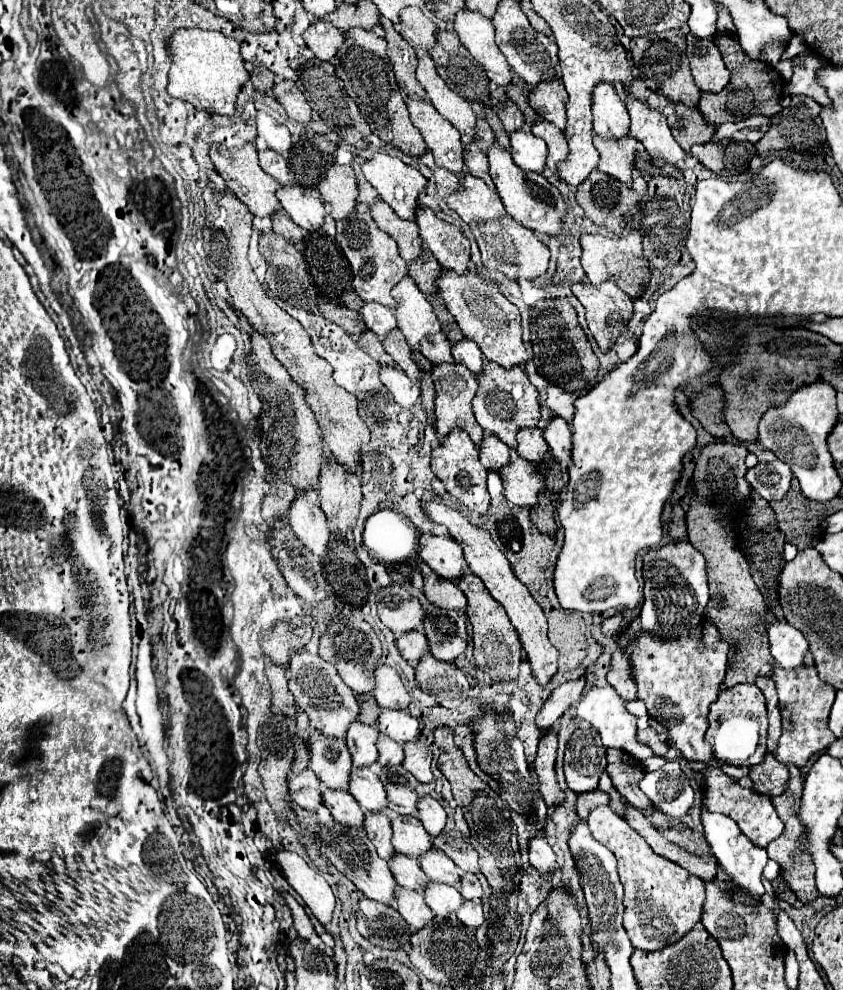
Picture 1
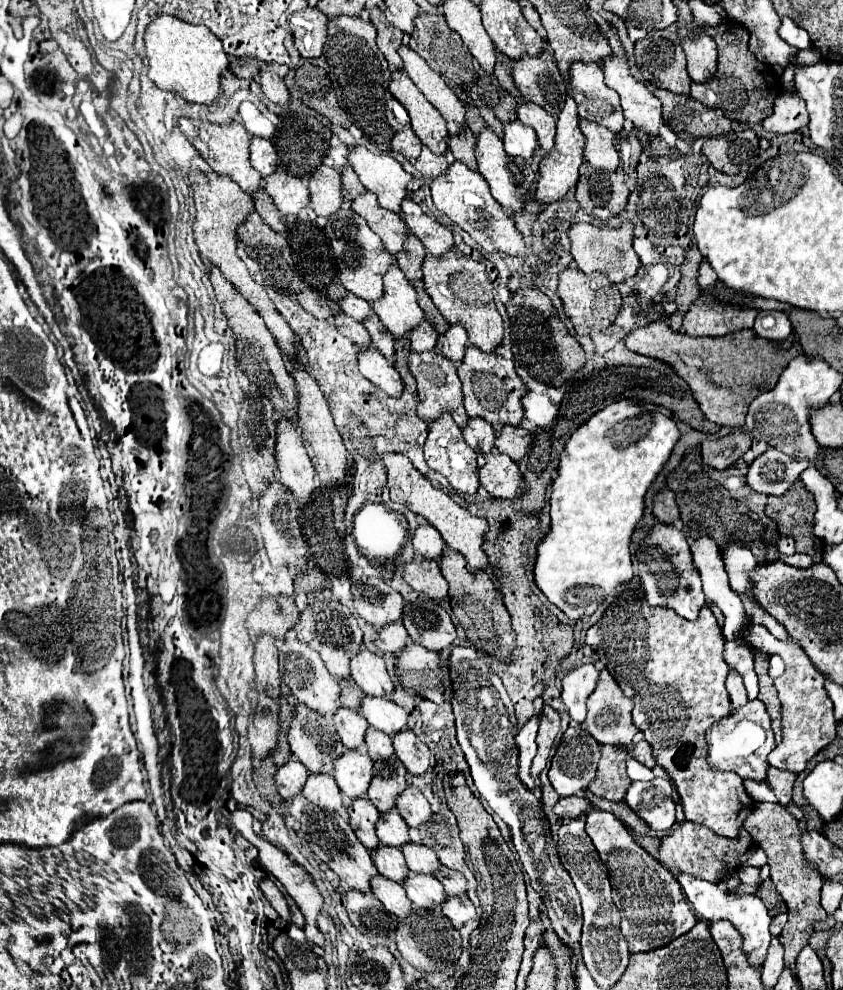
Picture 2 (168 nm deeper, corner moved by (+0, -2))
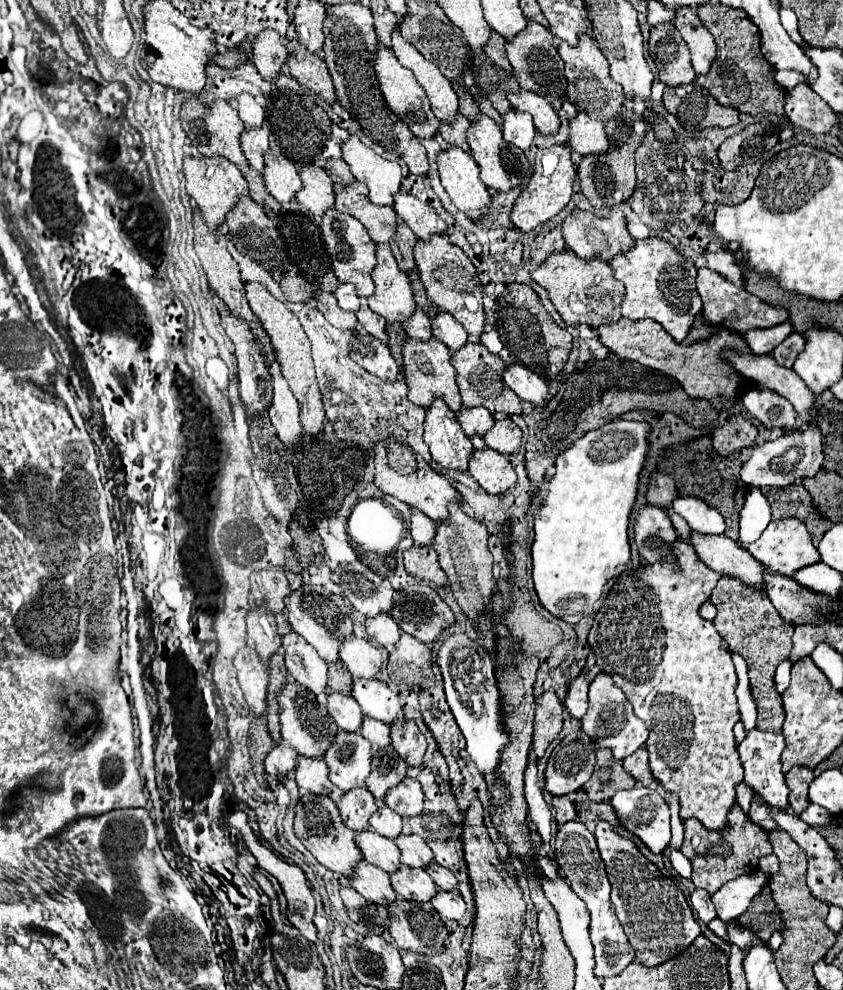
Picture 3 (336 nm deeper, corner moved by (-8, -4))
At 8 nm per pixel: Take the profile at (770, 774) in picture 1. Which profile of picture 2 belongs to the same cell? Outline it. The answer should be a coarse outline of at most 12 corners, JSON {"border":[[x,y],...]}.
{"border":[[769,768],[767,784],[779,804],[791,802],[795,772]]}

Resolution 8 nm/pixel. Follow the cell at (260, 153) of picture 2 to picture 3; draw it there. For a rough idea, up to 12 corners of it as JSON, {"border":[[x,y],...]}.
{"border":[[269,128],[243,134],[243,152],[251,168],[263,172],[269,150]]}

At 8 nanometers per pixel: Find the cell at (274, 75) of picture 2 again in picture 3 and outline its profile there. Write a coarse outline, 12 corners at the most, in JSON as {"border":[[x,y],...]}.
{"border":[[275,30],[253,44],[253,62],[275,82],[287,62],[287,48]]}

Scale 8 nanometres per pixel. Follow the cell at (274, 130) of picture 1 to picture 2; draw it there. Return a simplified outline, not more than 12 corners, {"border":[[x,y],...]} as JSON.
{"border":[[241,102],[239,116],[253,136],[271,138],[275,124],[253,102]]}

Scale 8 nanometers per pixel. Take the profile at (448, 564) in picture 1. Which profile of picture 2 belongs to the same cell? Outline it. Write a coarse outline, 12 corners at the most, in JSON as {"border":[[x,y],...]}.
{"border":[[419,524],[413,548],[439,560],[445,542],[431,524]]}

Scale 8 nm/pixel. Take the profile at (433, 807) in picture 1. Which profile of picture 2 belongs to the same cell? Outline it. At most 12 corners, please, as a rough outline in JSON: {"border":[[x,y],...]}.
{"border":[[411,784],[395,808],[409,828],[421,826],[431,816],[431,806]]}

